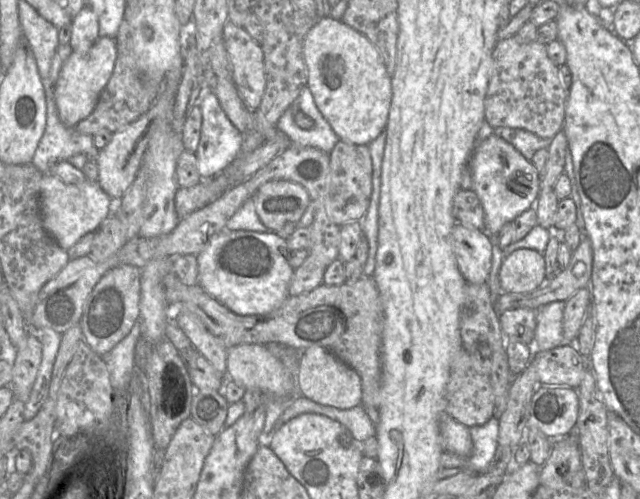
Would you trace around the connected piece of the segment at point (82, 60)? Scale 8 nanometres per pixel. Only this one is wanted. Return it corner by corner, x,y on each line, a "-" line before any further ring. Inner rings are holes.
99,37
85,55
72,52
65,60
59,77
54,84
54,97
58,116
65,126
74,127
93,112
101,92
112,76
116,57
115,40
109,37

